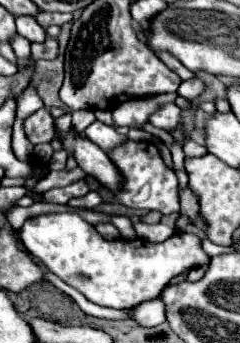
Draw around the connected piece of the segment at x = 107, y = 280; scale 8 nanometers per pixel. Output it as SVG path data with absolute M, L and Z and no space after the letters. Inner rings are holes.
M51 213L29 219L19 237L27 251L43 261L43 265L63 279L67 285L75 287L89 301L127 309L143 301L155 299L165 285L185 269L209 263L209 257L199 245L199 237L191 233L175 233L163 243L151 243L147 239L103 239L99 231L83 221L77 213Z

